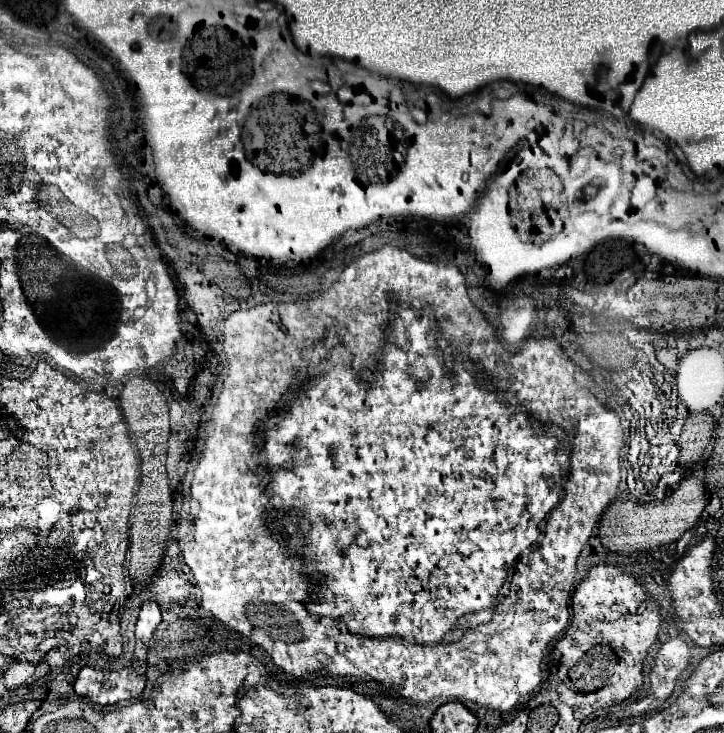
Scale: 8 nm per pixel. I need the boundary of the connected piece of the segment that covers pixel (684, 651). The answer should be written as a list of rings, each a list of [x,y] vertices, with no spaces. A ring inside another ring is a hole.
[[[671,639],[661,645],[655,665],[651,669],[651,683],[653,689],[655,685],[665,685],[669,687],[669,695],[673,693],[679,675],[683,669],[689,667],[689,647],[685,645],[683,639]]]

